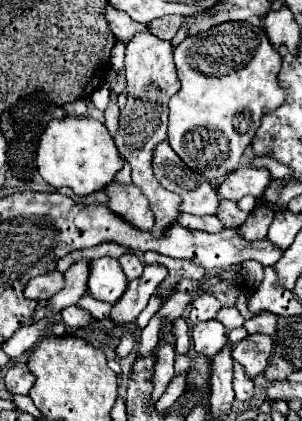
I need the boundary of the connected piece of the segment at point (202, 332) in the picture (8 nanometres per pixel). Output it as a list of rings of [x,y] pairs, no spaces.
[[[206,320],[196,324],[192,328],[192,340],[194,340],[194,350],[208,358],[216,356],[228,342],[226,328],[218,320]]]

